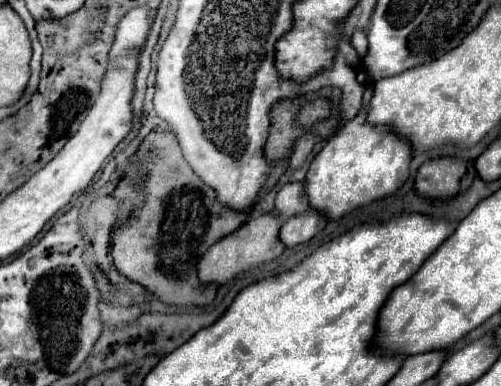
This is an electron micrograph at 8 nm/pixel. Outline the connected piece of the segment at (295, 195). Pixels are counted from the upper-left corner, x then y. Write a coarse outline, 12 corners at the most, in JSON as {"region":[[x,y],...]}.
{"region":[[302,181],[286,183],[276,195],[276,213],[288,219],[310,203]]}

